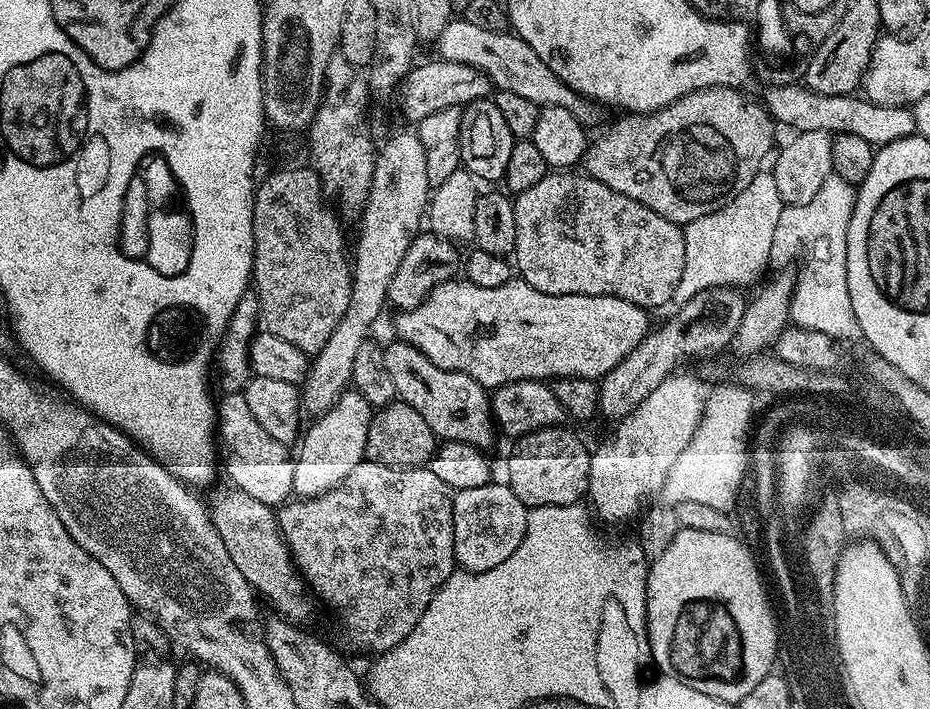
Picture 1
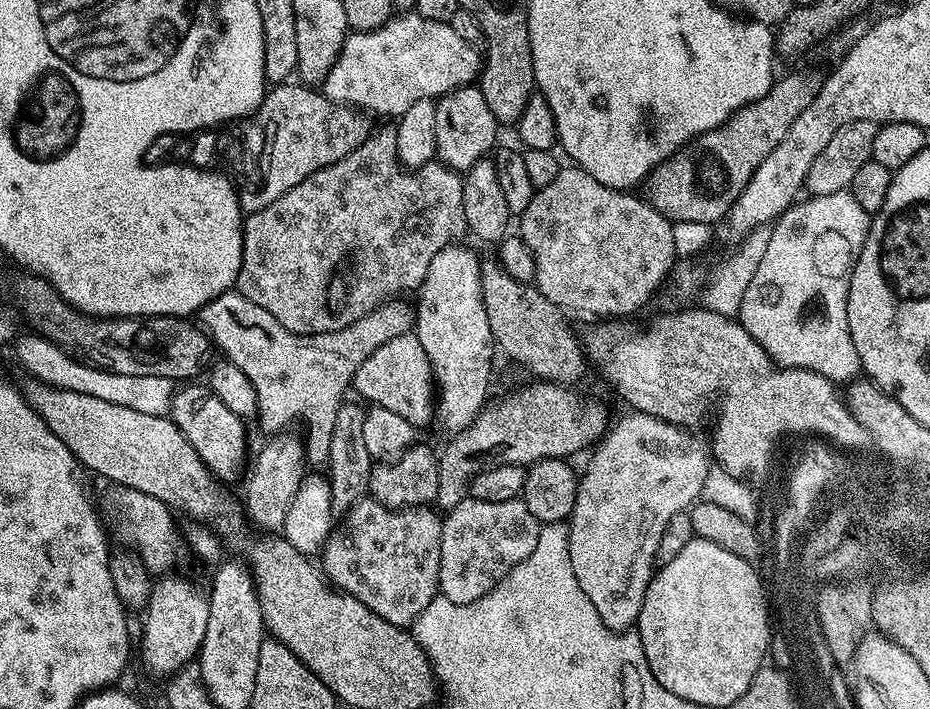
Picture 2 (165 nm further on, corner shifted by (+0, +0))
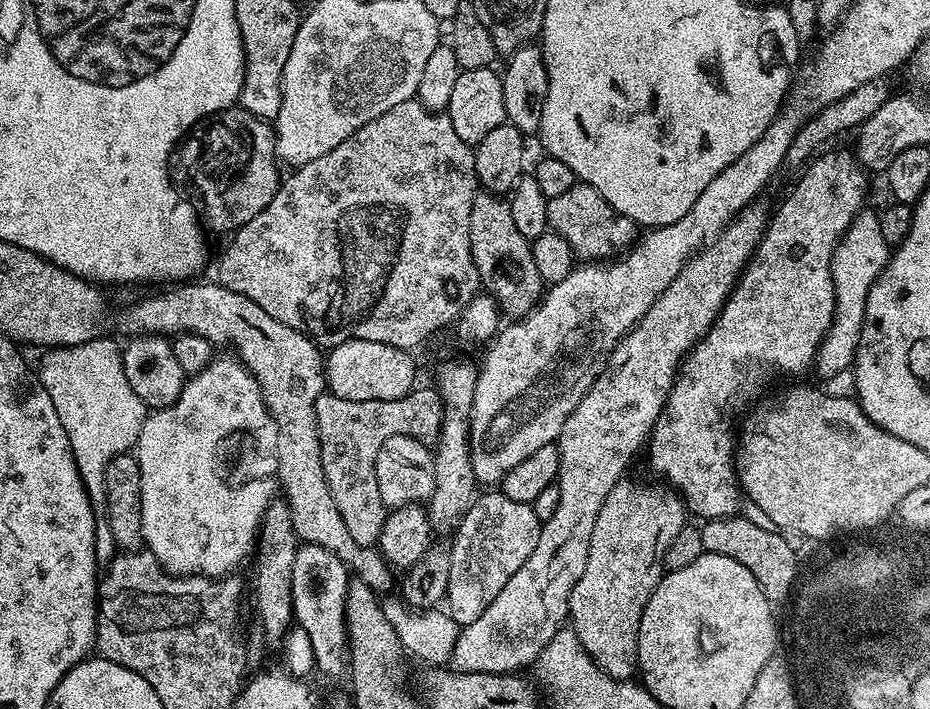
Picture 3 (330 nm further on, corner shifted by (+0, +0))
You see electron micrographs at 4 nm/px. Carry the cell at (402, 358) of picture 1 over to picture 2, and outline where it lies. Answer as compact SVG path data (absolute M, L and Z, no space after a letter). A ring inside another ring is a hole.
M414 334L390 338L390 342L386 342L386 346L378 346L378 350L374 350L374 354L370 354L370 358L366 358L366 362L362 362L362 366L358 366L354 392L361 396L361 398L359 397L361 401L372 400L368 402L371 402L375 407L394 410L394 414L402 414L402 418L406 418L406 422L410 422L417 430L423 429L423 424L433 423L434 381L432 367L430 366L430 358L426 356L426 350L422 350L422 342L418 342L418 338Z

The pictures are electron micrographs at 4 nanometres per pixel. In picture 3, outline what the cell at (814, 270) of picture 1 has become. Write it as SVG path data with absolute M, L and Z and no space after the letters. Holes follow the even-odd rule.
M862 210L852 219L852 224L844 231L844 236L836 244L832 255L832 281L836 295L836 313L830 330L824 335L816 351L815 371L824 376L840 376L851 369L854 364L854 353L860 344L860 331L864 325L864 316L860 308L866 308L866 298L870 286L880 277L880 271L888 264L890 245L882 238L880 213L873 210Z

